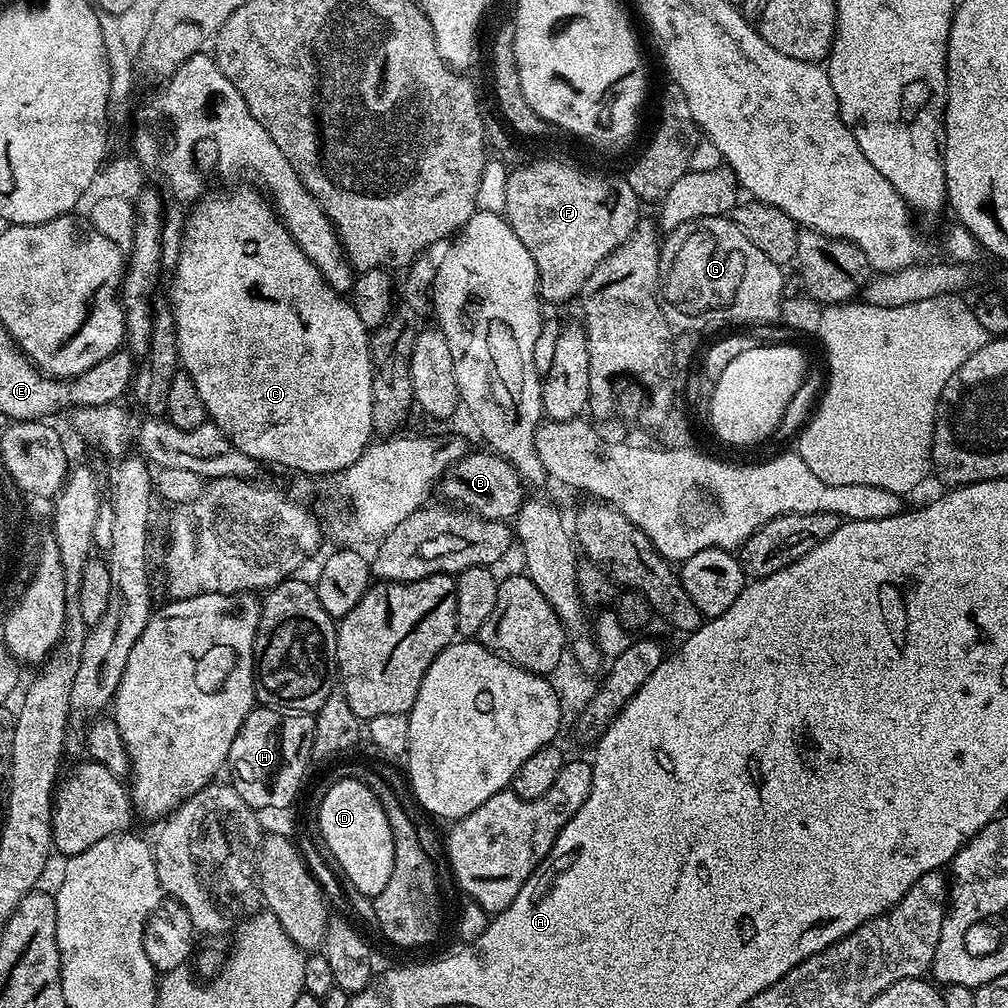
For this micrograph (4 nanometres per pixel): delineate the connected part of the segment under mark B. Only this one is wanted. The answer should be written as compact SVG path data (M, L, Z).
M491 450L483 451L469 451L457 464L453 464L438 485L439 495L444 495L449 505L475 512L487 520L511 521L520 515L520 508L526 499L526 485L509 460Z

